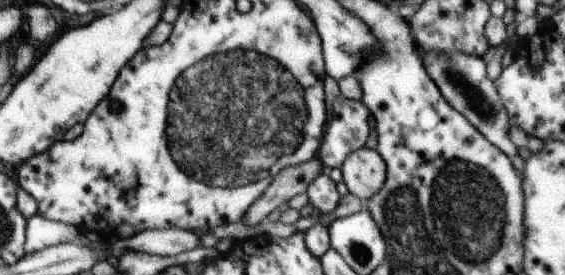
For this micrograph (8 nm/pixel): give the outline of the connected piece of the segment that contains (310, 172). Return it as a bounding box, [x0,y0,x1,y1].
[243,154,328,226]

